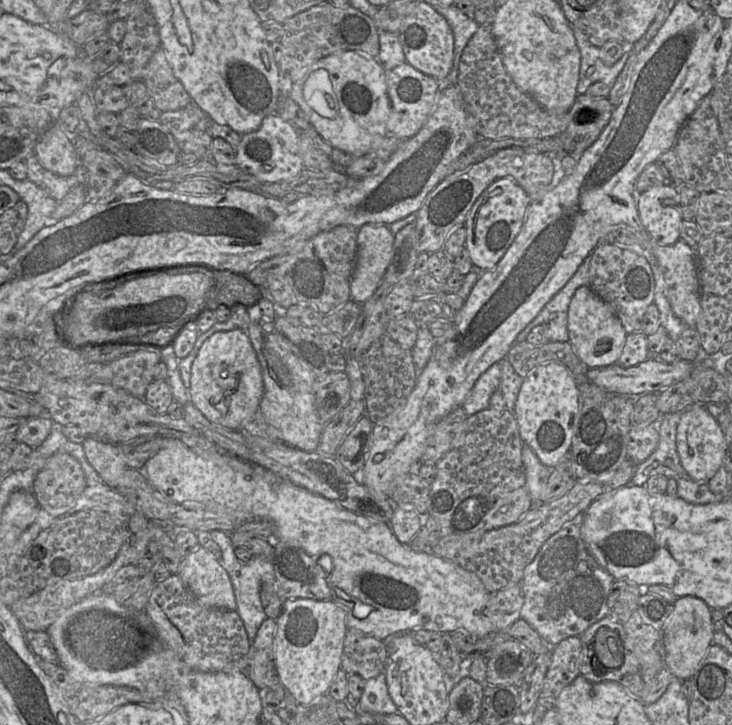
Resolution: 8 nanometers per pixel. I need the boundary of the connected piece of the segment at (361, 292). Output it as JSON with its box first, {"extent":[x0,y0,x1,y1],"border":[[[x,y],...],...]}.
{"extent":[350,224,394,304],"border":[[[366,224],[357,230],[356,264],[350,281],[351,300],[363,304],[378,288],[390,263],[394,235],[383,224]]]}

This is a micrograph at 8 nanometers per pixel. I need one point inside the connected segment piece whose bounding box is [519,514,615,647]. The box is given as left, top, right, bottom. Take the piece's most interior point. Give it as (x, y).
(565, 590)

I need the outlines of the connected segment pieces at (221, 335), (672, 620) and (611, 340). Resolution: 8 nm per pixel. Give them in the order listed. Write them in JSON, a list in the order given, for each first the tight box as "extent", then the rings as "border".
[{"extent":[189,331,264,430],"border":[[[220,331],[204,341],[192,363],[189,391],[193,405],[212,423],[241,430],[253,418],[264,386],[261,365],[246,331]]]},{"extent":[662,596,713,679],"border":[[[682,596],[673,603],[673,611],[665,621],[662,631],[664,663],[680,679],[690,679],[713,643],[711,608],[696,596]]]},{"extent":[568,285,627,368],"border":[[[588,285],[580,286],[568,307],[568,335],[576,355],[588,368],[617,363],[625,344],[627,332],[613,309]]]}]

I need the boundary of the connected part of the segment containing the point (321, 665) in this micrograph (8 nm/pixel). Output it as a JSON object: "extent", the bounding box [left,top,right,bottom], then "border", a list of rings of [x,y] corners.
{"extent":[274,599,347,705],"border":[[[286,599],[276,619],[274,663],[276,675],[300,705],[310,705],[328,693],[341,668],[347,631],[345,611],[332,599]]]}

